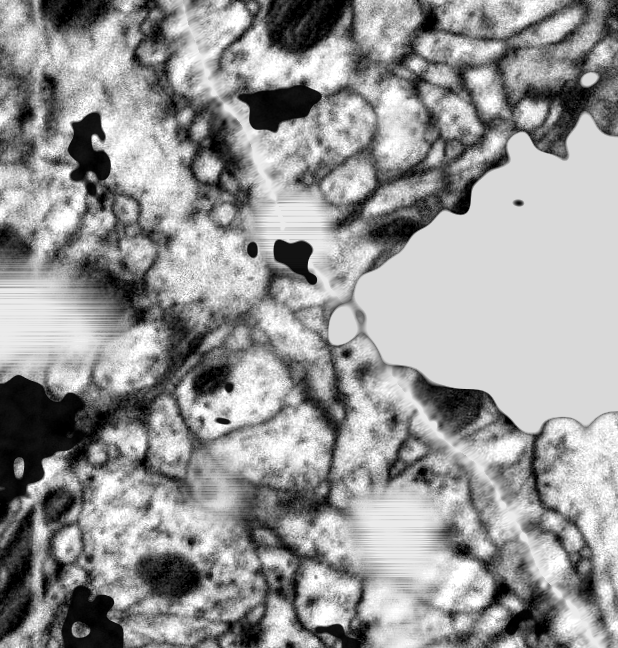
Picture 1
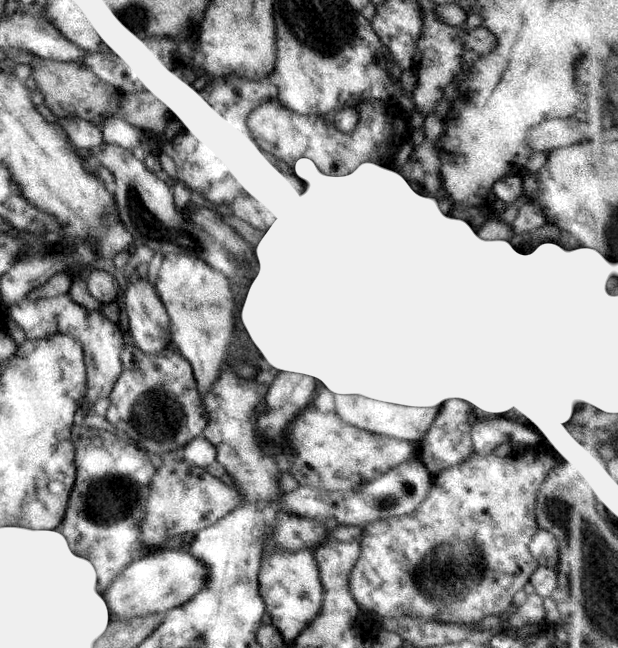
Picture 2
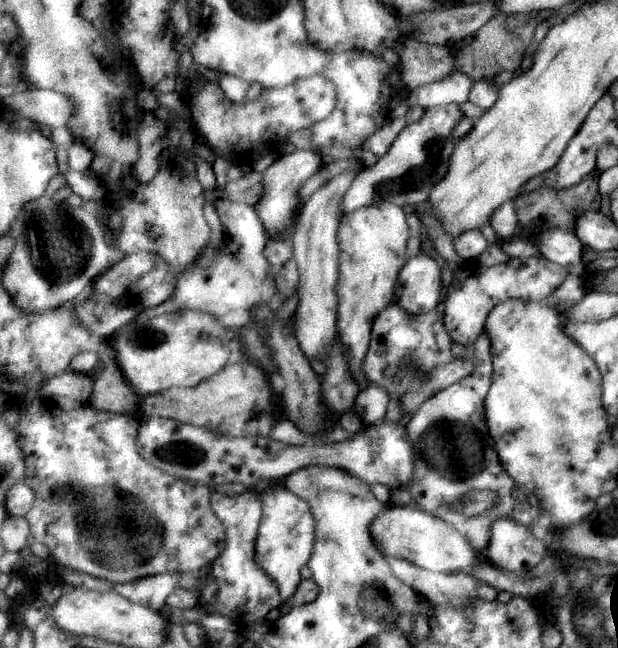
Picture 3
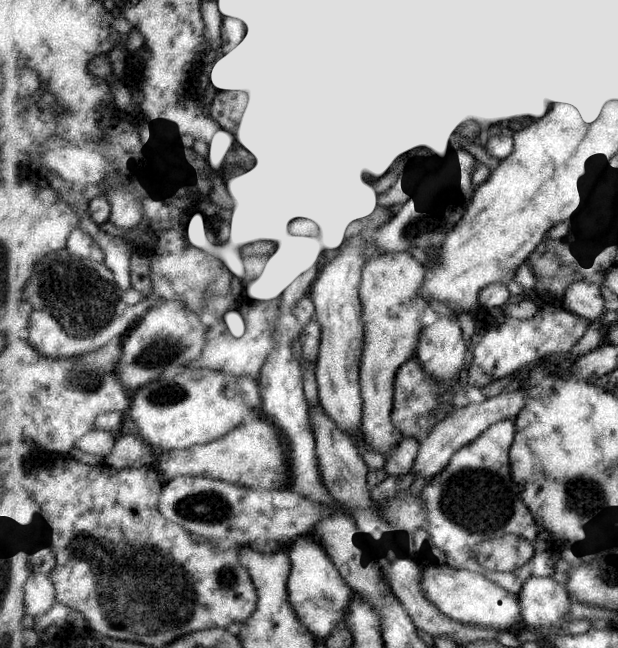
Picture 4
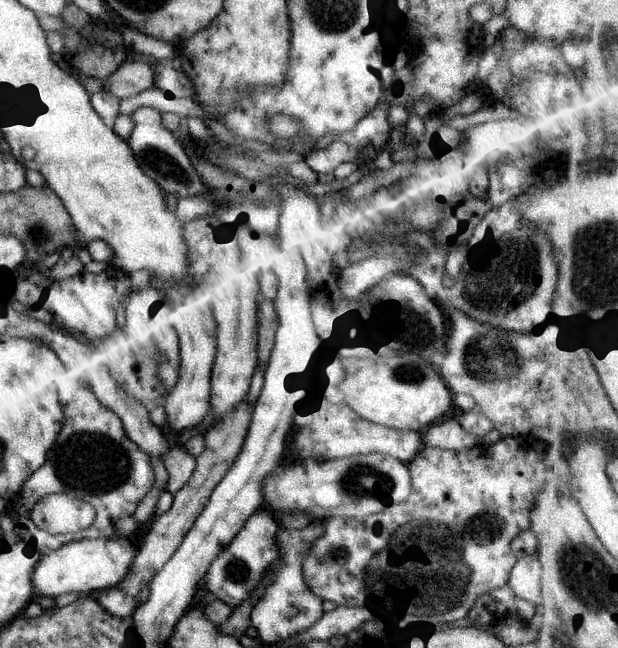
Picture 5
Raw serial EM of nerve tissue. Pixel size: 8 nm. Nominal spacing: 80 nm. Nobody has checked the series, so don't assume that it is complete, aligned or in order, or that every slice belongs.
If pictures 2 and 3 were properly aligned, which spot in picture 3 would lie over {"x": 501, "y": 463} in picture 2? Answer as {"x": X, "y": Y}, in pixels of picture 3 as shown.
{"x": 66, "y": 414}

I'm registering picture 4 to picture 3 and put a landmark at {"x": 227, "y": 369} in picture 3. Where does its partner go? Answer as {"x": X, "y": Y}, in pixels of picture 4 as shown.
{"x": 251, "y": 423}

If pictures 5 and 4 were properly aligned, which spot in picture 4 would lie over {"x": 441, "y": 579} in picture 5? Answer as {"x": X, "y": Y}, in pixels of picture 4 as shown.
{"x": 123, "y": 599}

